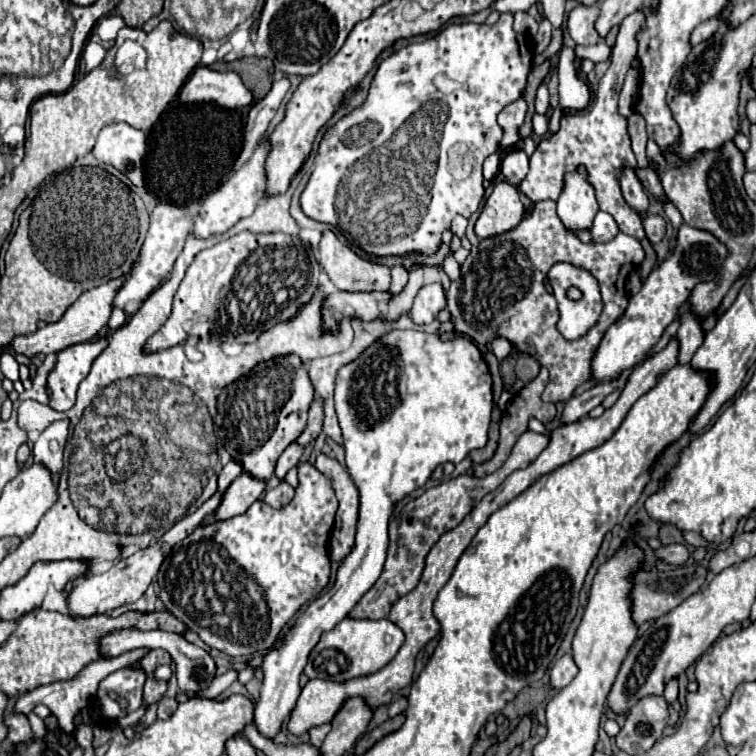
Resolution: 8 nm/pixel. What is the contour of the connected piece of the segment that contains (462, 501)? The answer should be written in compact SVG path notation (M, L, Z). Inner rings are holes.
M526 431L524 435L520 435L518 443L514 445L508 461L496 469L494 473L476 479L470 473L454 477L454 479L446 479L442 481L442 485L434 485L428 491L424 491L418 499L410 501L398 517L394 517L390 521L390 545L388 545L388 559L384 563L384 571L378 577L378 581L374 583L374 587L358 601L358 605L350 611L350 617L354 619L384 619L390 613L390 607L406 593L410 593L424 571L424 559L428 555L428 551L432 549L432 545L442 537L442 533L452 531L456 525L462 523L462 519L474 509L474 505L488 495L490 491L494 491L512 471L526 467L530 461L534 461L542 449L548 445L548 437L544 433L534 433L534 431Z

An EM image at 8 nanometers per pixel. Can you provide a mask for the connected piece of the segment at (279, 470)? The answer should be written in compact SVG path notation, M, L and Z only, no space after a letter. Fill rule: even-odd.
M292 443L292 445L288 445L286 451L280 455L278 465L276 465L276 477L278 477L280 481L284 481L286 473L288 473L292 467L298 465L302 451L304 451L304 447L300 447L298 443Z

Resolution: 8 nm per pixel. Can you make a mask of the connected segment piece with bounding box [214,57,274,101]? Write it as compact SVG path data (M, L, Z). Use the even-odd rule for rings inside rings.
M242 57L232 63L218 61L214 63L214 69L218 71L236 71L244 85L252 91L254 101L260 101L272 85L272 75L274 75L274 63L270 59L260 59L260 57Z

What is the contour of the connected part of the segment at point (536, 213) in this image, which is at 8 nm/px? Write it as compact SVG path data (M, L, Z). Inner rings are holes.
M540 201L534 205L530 217L524 217L514 229L482 239L462 263L462 277L452 281L446 293L454 333L472 339L476 345L488 345L496 337L506 337L518 353L532 355L550 371L550 381L542 399L552 403L568 401L574 391L590 379L590 363L604 331L620 319L628 307L630 293L626 291L626 279L644 259L638 239L624 233L618 233L610 243L600 245L566 243L568 237L568 231L556 215L556 201ZM530 235L536 235L536 241L532 241ZM552 263L572 263L574 267L584 267L600 283L604 311L596 321L596 327L576 341L568 341L560 335L560 331L556 331L556 323L560 319L558 303L544 285Z

